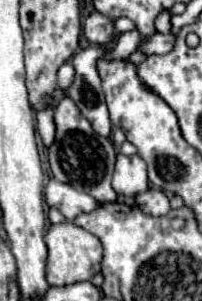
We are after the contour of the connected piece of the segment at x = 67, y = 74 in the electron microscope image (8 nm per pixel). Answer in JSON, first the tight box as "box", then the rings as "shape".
{"box":[57,62,75,90],"shape":[[[65,62],[59,70],[57,70],[57,88],[67,90],[67,86],[71,86],[71,82],[75,80],[75,68],[71,66],[71,62]]]}

